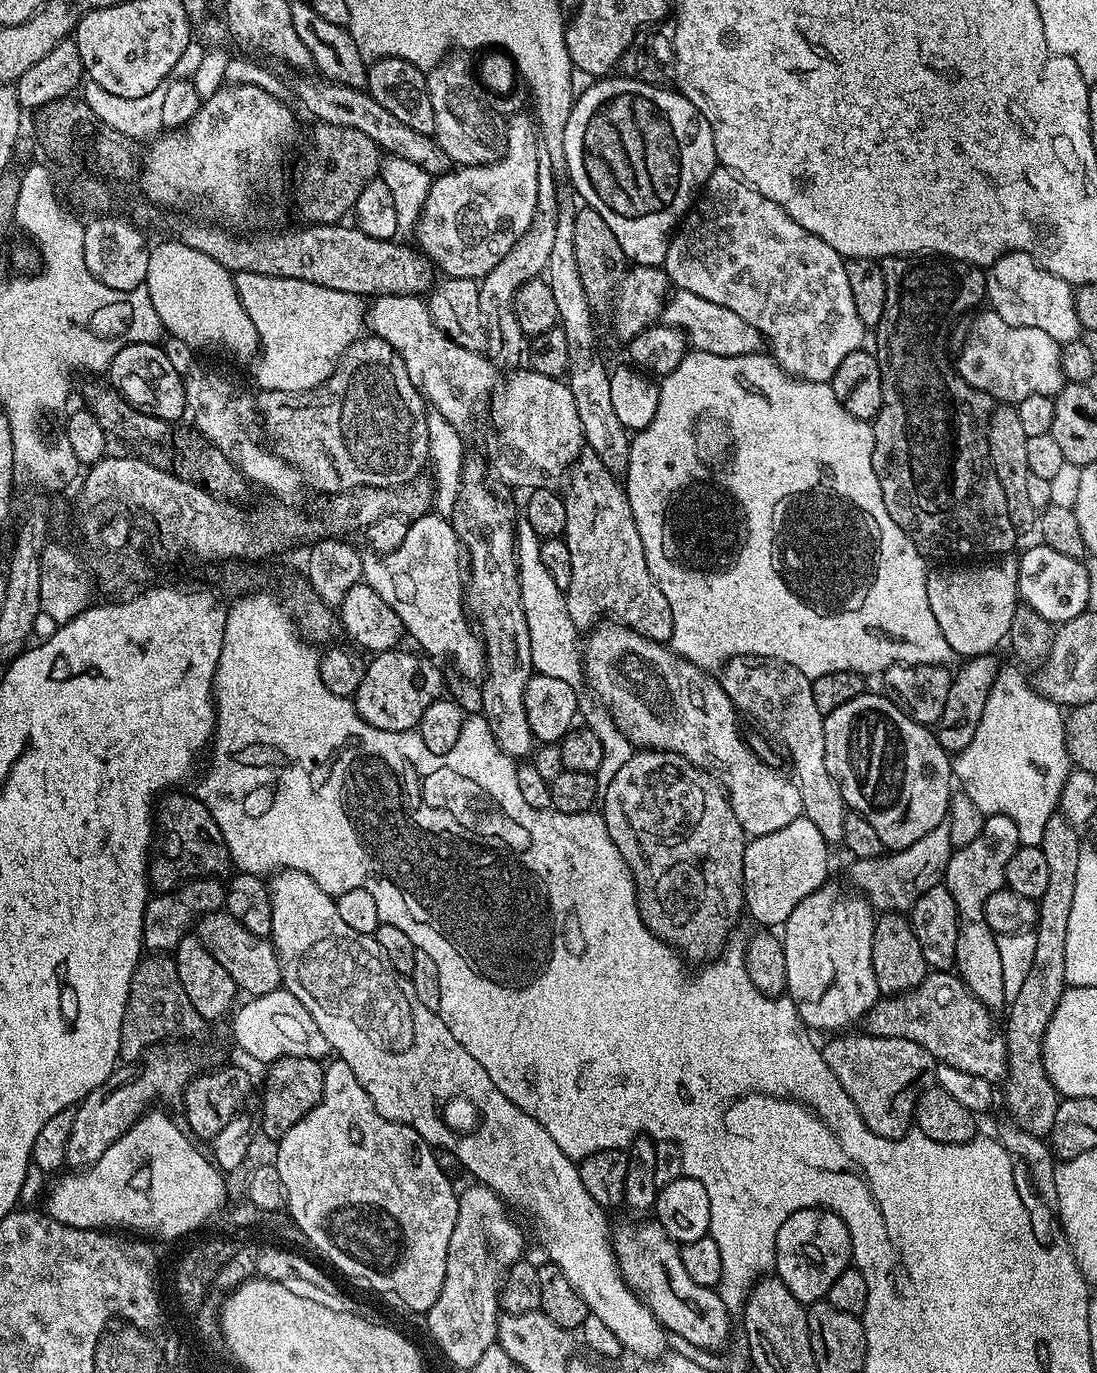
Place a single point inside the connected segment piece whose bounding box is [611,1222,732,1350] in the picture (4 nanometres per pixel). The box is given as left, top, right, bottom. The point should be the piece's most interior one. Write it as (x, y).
(650, 1261)

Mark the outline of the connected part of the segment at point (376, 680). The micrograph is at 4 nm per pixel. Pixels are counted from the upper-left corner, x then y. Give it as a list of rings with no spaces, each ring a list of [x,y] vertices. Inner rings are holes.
[[[400,651],[375,653],[367,661],[365,677],[354,695],[356,713],[378,730],[413,731],[419,725],[422,714],[426,714],[426,706],[445,695],[444,676],[436,665],[439,663],[424,654],[415,656],[412,652]]]

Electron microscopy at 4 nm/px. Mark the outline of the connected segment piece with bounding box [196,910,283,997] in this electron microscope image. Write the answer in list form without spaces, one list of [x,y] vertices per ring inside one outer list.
[[[226,910],[211,912],[201,917],[196,924],[196,935],[210,954],[234,979],[237,989],[245,995],[262,996],[281,987],[282,963],[275,945],[263,936],[253,936],[240,922]]]

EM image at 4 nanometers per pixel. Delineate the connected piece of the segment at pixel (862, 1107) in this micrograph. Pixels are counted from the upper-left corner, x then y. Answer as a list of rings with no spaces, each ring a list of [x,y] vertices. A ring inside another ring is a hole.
[[[844,1034],[839,1038],[832,1038],[828,1045],[823,1045],[822,1051],[824,1054],[824,1061],[830,1066],[832,1073],[838,1078],[838,1082],[842,1086],[842,1090],[846,1090],[846,1094],[854,1102],[854,1106],[858,1110],[858,1114],[864,1120],[864,1125],[868,1127],[874,1134],[879,1136],[891,1136],[899,1138],[909,1131],[910,1125],[913,1123],[916,1114],[916,1103],[922,1093],[930,1087],[930,1081],[933,1079],[936,1071],[937,1060],[928,1053],[925,1048],[918,1046],[918,1042],[910,1042],[906,1038],[886,1038],[885,1036],[869,1036],[867,1034],[859,1034],[860,1036],[848,1036],[852,1034]]]

